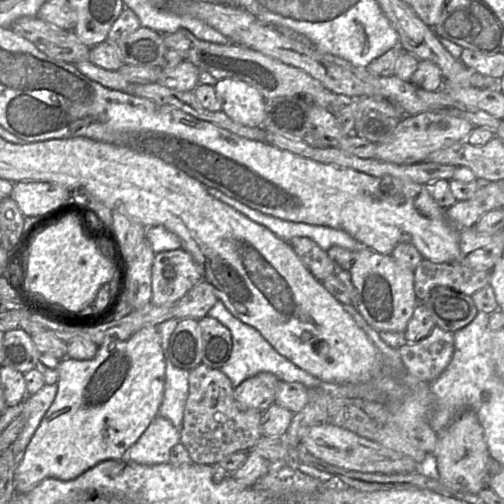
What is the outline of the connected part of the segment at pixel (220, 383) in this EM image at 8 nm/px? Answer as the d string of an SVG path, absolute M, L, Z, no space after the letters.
M200 364L189 373L189 392L185 404L183 424L180 429L180 443L189 452L193 463L215 465L226 456L237 451L249 451L263 437L261 416L258 410L240 410L234 399L234 390L230 379L220 369Z

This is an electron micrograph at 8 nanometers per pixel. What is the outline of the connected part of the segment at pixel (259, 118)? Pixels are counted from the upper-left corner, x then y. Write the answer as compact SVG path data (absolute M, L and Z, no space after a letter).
M221 79L214 87L221 100L221 111L228 117L245 126L263 126L265 99L256 88L235 79Z

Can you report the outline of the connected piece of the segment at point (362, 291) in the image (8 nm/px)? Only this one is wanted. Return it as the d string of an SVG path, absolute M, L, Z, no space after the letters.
M332 246L327 251L334 264L335 274L347 288L352 305L359 311L367 323L377 331L403 332L418 305L414 290L414 271L399 264L392 255L384 255L364 247L360 250L349 250L341 246Z

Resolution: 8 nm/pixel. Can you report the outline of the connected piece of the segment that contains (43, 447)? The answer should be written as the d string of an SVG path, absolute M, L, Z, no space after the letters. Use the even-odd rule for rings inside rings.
M156 326L140 329L127 340L105 341L91 360L60 360L58 389L14 472L15 494L30 492L47 478L72 480L104 460L118 460L158 416L164 396L166 363Z

